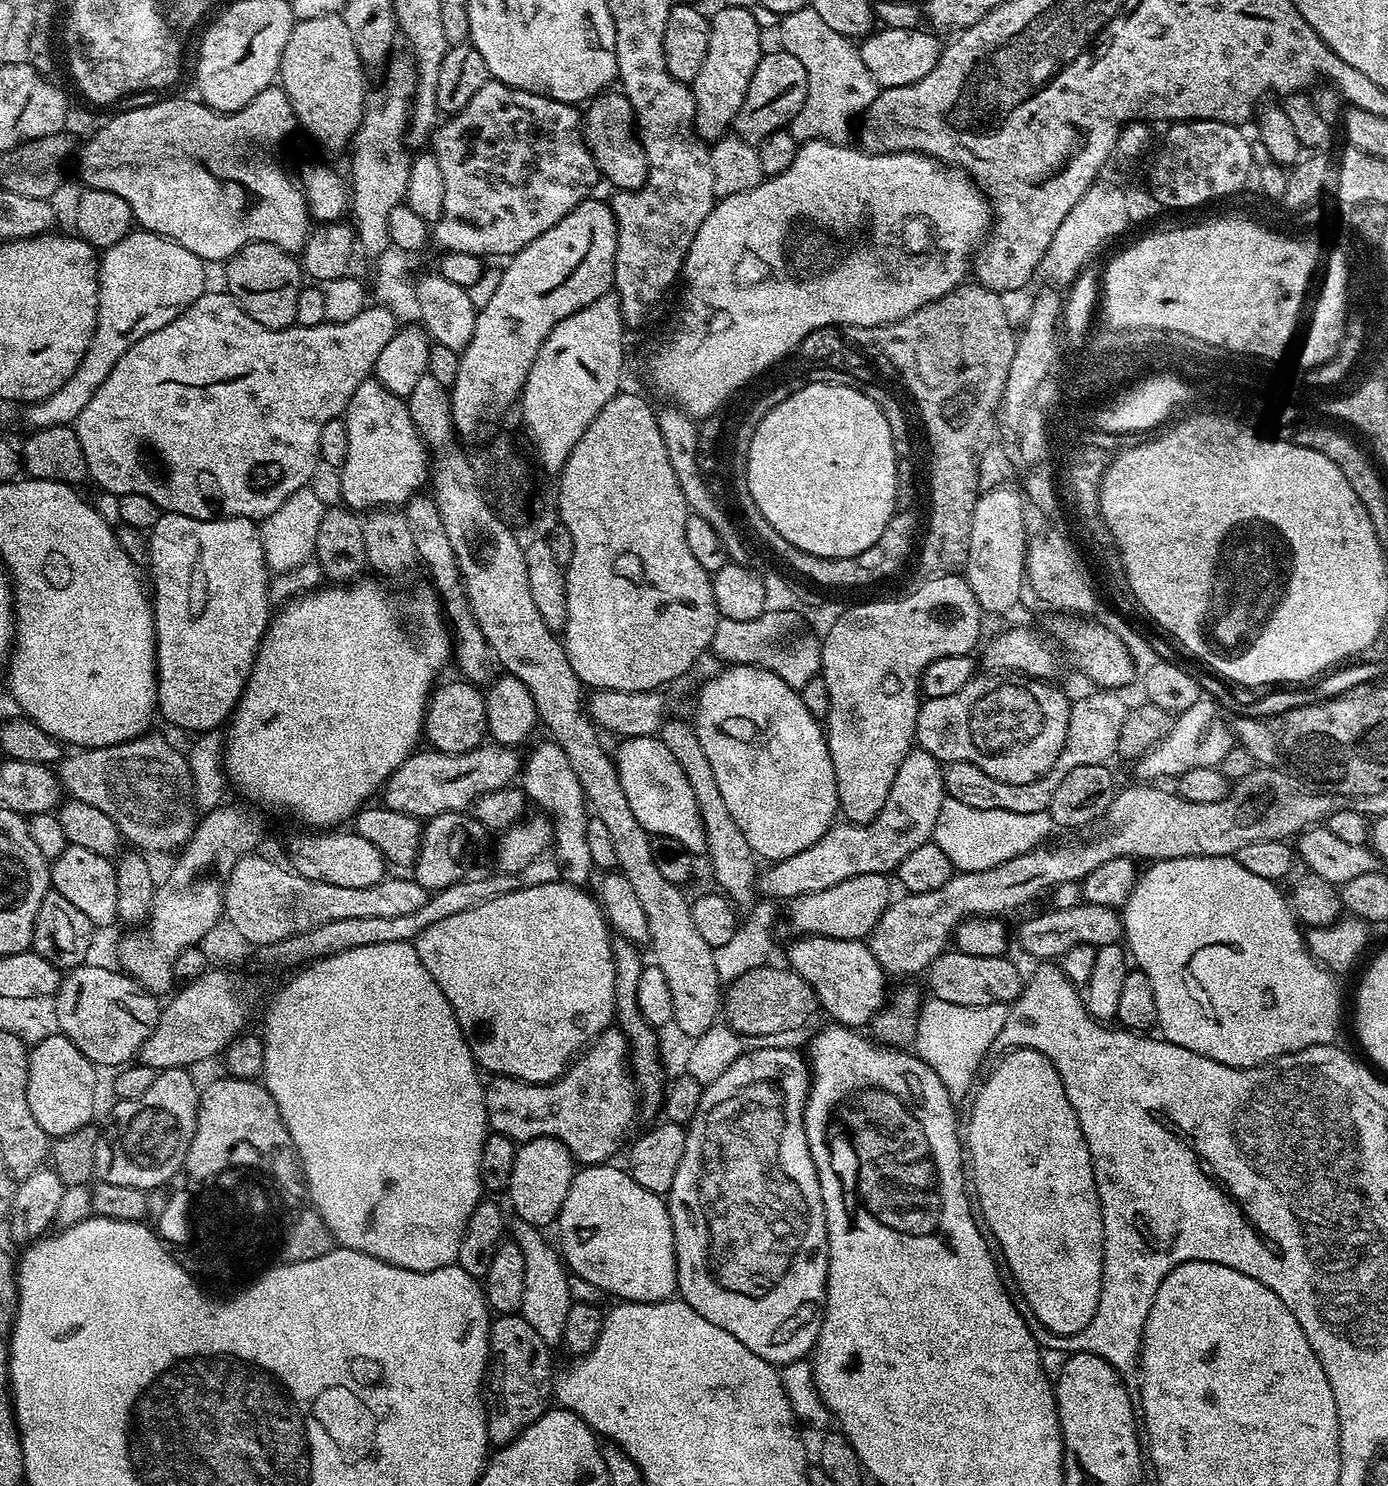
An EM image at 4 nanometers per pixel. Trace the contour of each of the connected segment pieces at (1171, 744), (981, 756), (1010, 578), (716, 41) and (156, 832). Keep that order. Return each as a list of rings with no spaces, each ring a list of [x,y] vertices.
[[[1202,698],[1198,702],[1194,702],[1194,706],[1190,706],[1190,710],[1179,713],[1173,719],[1172,729],[1166,738],[1155,744],[1145,756],[1141,756],[1135,761],[1137,781],[1140,782],[1164,782],[1167,776],[1179,778],[1182,774],[1186,774],[1186,770],[1198,770],[1198,766],[1210,766],[1215,768],[1222,762],[1222,758],[1226,758],[1226,754],[1234,747],[1234,737],[1232,735],[1232,725],[1229,717],[1224,717],[1224,712],[1219,708],[1217,701],[1212,698]]]
[[[977,674],[958,690],[958,694],[925,699],[920,705],[915,743],[938,761],[948,764],[959,760],[970,762],[980,770],[986,770],[992,778],[998,778],[998,782],[1029,784],[1048,773],[1058,754],[1062,754],[1073,701],[1068,700],[1062,689],[1055,688],[1055,683],[1047,680],[1033,680],[1019,674],[1004,674],[999,678],[1001,680],[987,680],[983,674]]]
[[[1001,486],[981,492],[972,511],[968,560],[962,575],[978,602],[981,613],[1008,612],[1026,592],[1026,535],[1024,536],[1025,493],[1019,487]]]
[[[732,4],[729,8],[718,9],[716,13],[711,13],[708,29],[710,42],[706,46],[706,58],[702,58],[702,70],[698,70],[698,74],[690,82],[690,87],[696,107],[696,132],[701,140],[715,142],[735,125],[742,98],[746,98],[750,78],[754,78],[754,70],[760,61],[762,47],[760,48],[760,24],[748,8],[739,8],[738,5]]]
[[[152,735],[138,736],[127,744],[65,755],[58,764],[60,786],[71,799],[90,802],[90,806],[98,806],[102,814],[114,818],[121,837],[127,843],[129,840],[133,849],[148,854],[175,853],[192,839],[198,823],[191,770],[183,751]]]

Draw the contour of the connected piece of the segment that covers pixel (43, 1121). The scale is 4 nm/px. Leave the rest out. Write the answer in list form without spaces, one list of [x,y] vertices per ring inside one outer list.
[[[57,1034],[31,1045],[28,1053],[28,1081],[26,1082],[26,1098],[30,1102],[30,1114],[34,1114],[34,1122],[42,1126],[49,1138],[74,1134],[74,1130],[82,1130],[82,1126],[93,1123],[92,1115],[96,1112],[96,1072],[97,1065],[89,1062],[63,1034]]]

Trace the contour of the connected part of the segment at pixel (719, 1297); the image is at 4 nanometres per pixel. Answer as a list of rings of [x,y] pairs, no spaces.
[[[760,1048],[757,1052],[745,1051],[717,1081],[705,1087],[698,1114],[687,1125],[686,1154],[678,1174],[674,1174],[674,1186],[667,1194],[668,1213],[674,1230],[676,1247],[676,1286],[679,1299],[684,1300],[706,1322],[722,1326],[726,1334],[734,1334],[746,1350],[758,1354],[758,1358],[771,1364],[785,1366],[795,1360],[805,1359],[815,1349],[816,1339],[824,1321],[824,1303],[828,1293],[828,1227],[822,1202],[822,1190],[818,1182],[818,1170],[810,1154],[810,1146],[804,1133],[804,1111],[808,1101],[810,1064],[803,1055],[792,1048]]]

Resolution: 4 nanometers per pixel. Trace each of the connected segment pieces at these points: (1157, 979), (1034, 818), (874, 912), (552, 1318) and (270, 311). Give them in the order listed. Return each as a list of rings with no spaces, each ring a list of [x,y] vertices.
[[[1180,857],[1173,860],[1157,860],[1149,863],[1148,868],[1139,875],[1134,890],[1130,894],[1130,898],[1124,903],[1122,909],[1122,919],[1124,922],[1123,939],[1128,940],[1128,948],[1132,951],[1132,956],[1136,959],[1135,967],[1139,971],[1146,974],[1146,978],[1150,978],[1150,986],[1154,986],[1154,1006],[1156,1007],[1156,1024],[1160,1028],[1159,1035],[1163,1039],[1170,1041],[1172,1044],[1182,1046],[1186,1050],[1194,1050],[1194,1054],[1202,1054],[1206,1058],[1210,1058],[1214,1062],[1218,1062],[1222,1066],[1230,1066],[1231,1068],[1259,1068],[1267,1065],[1269,1062],[1275,1062],[1281,1056],[1288,1055],[1289,1052],[1297,1052],[1298,1050],[1306,1050],[1310,1046],[1318,1046],[1319,1044],[1331,1044],[1337,1038],[1336,1035],[1340,1032],[1340,1015],[1344,1012],[1344,996],[1340,993],[1340,984],[1335,975],[1329,972],[1320,961],[1315,960],[1311,952],[1308,951],[1308,946],[1305,937],[1302,935],[1301,925],[1298,923],[1287,895],[1284,896],[1279,892],[1277,885],[1266,878],[1258,878],[1258,874],[1250,874],[1250,870],[1246,870],[1246,866],[1242,866],[1234,858],[1229,857]]]
[[[945,795],[944,801],[942,802],[941,808],[938,810],[938,822],[934,822],[934,830],[932,831],[931,843],[938,846],[938,850],[942,850],[942,854],[946,854],[946,858],[950,858],[953,869],[957,873],[959,872],[974,872],[990,870],[992,867],[997,867],[999,864],[1003,864],[1008,859],[1018,858],[1019,855],[1024,855],[1032,849],[1037,849],[1045,843],[1044,840],[1048,835],[1054,832],[1054,825],[1048,811],[1039,812],[1038,814],[1014,814],[1010,810],[978,810],[974,806],[966,806],[966,802],[958,802],[958,798],[953,796]]]
[[[858,874],[830,886],[830,890],[818,890],[818,894],[802,894],[787,901],[788,928],[797,937],[829,936],[843,940],[864,940],[875,929],[875,924],[888,908],[888,880],[885,874]]]
[[[519,1218],[513,1221],[513,1224],[512,1221],[510,1224],[510,1236],[522,1250],[522,1259],[526,1262],[526,1278],[519,1315],[523,1316],[526,1322],[530,1322],[530,1326],[534,1326],[534,1330],[548,1345],[559,1345],[564,1335],[566,1314],[573,1305],[567,1288],[569,1273],[561,1253],[553,1245],[553,1249],[548,1245],[545,1233],[541,1229]]]
[[[248,243],[229,259],[225,287],[256,322],[268,329],[291,328],[296,324],[298,294],[304,286],[301,263],[293,253],[286,252],[273,243]]]

